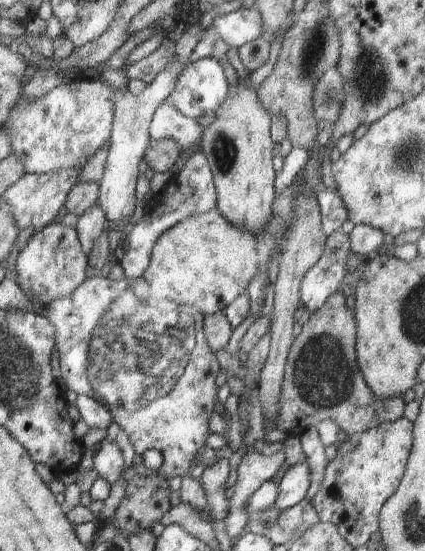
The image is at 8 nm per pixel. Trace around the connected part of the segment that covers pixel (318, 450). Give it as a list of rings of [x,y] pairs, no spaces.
[[[308,427],[300,435],[300,443],[306,455],[306,465],[310,471],[310,486],[306,495],[308,500],[312,500],[325,479],[325,468],[328,460],[325,456],[325,446],[321,443],[317,427]]]

